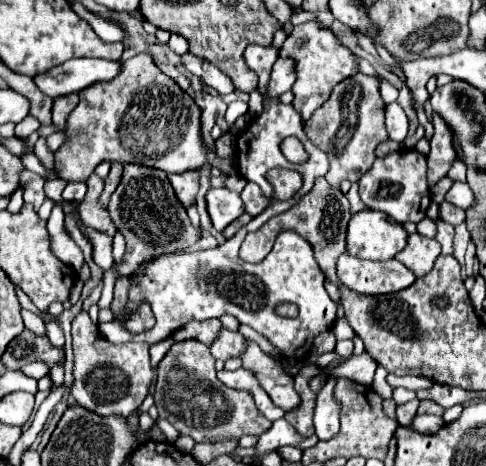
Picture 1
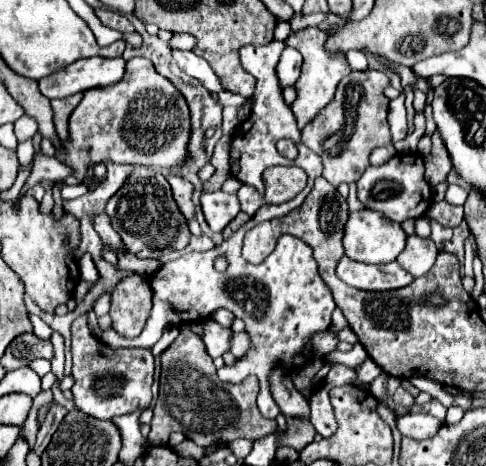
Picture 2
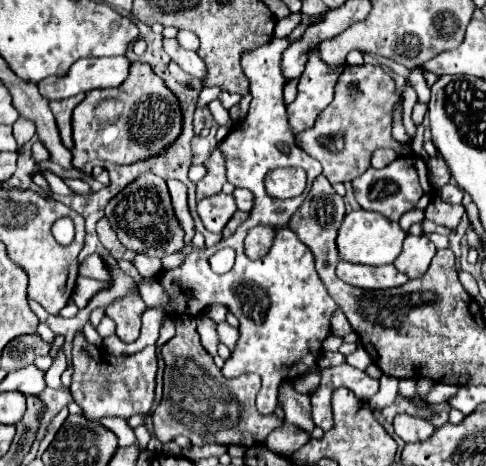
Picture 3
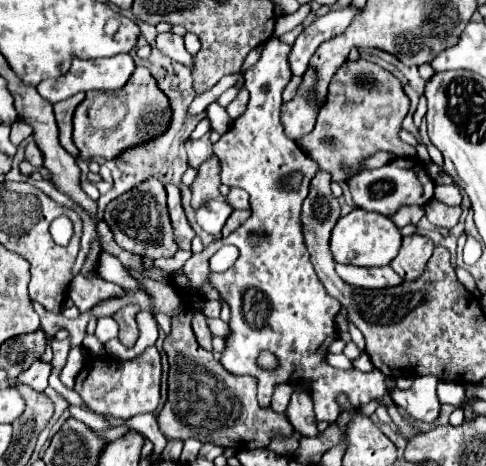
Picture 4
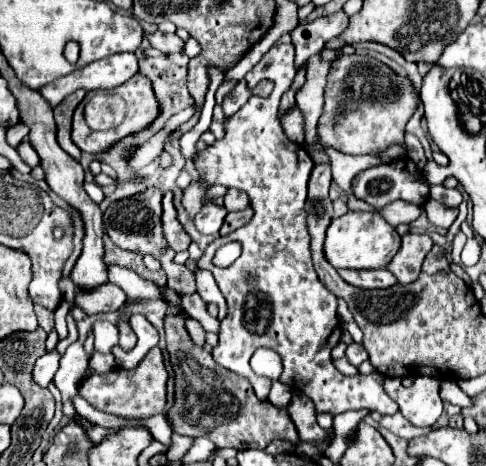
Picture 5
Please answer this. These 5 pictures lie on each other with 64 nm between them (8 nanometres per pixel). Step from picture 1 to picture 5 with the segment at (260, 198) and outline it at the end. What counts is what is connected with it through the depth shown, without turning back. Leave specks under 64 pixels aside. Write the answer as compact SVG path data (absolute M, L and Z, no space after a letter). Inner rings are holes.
M228 188L226 196L224 196L224 208L230 210L244 210L248 206L248 196L236 188Z

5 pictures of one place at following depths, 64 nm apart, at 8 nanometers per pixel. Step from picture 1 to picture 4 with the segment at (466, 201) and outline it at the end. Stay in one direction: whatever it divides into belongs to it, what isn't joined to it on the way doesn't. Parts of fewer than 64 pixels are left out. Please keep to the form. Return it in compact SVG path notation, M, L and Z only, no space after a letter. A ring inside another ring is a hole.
M436 184L434 186L434 198L448 204L448 206L458 206L462 202L462 194L460 190L452 184L452 186L442 186L442 184Z

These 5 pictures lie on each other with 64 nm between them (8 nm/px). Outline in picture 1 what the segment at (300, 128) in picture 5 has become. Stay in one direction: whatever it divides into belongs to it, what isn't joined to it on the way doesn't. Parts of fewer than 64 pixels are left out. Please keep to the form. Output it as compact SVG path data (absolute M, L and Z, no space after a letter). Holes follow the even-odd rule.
M306 22L296 26L292 34L286 38L286 42L282 44L280 56L290 56L296 60L296 82L292 86L294 92L292 106L296 112L300 112L304 122L330 98L338 82L358 72L354 64L354 54L344 44L340 44L340 40L336 40L336 36L328 28L322 28L318 22Z

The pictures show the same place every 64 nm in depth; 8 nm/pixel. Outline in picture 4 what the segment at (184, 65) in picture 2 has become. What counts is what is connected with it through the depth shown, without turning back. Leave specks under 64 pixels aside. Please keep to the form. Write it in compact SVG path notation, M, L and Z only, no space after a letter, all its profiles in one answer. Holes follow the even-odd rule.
M168 32L168 34L158 34L158 36L156 36L156 46L158 46L158 50L160 50L162 54L170 56L172 60L182 62L182 64L186 64L186 66L192 66L192 56L186 52L182 36L176 36L176 34L172 34L172 32Z

